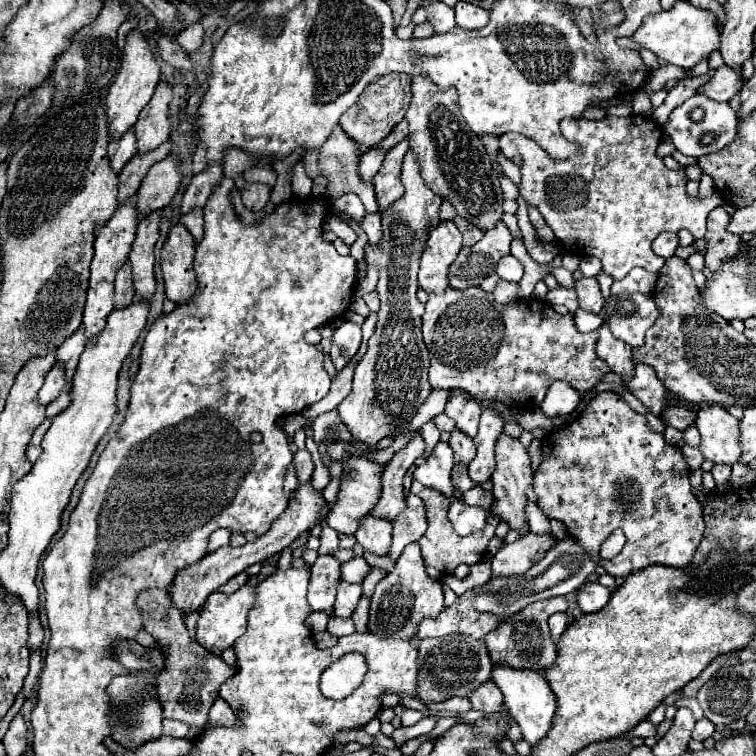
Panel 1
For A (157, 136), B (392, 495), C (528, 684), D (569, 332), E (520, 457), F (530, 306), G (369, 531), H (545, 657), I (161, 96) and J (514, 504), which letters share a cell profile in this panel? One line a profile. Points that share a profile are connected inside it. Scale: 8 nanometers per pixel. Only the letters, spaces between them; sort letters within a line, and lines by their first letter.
A I
B
C
D F
E J
G
H

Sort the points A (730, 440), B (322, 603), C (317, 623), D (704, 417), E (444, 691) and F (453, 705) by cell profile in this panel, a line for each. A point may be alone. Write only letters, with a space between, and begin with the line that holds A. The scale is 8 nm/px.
A D
B
C
E
F

